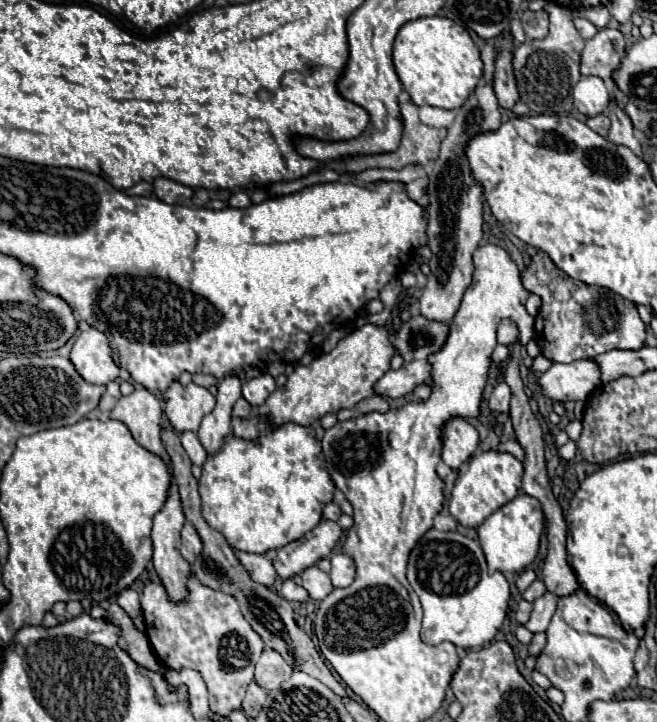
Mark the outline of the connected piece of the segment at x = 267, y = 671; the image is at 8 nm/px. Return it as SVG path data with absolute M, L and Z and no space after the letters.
M265 649L255 665L255 683L263 689L277 689L291 677L291 665L273 649Z

